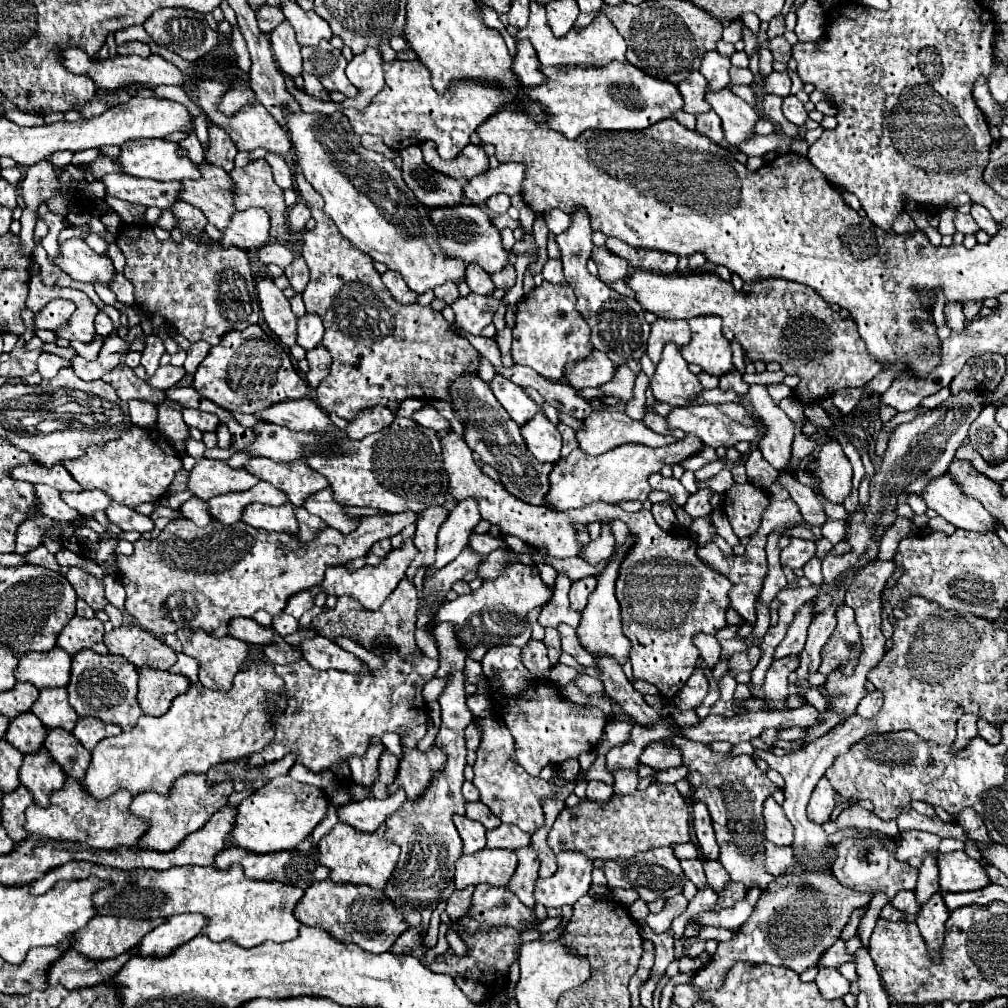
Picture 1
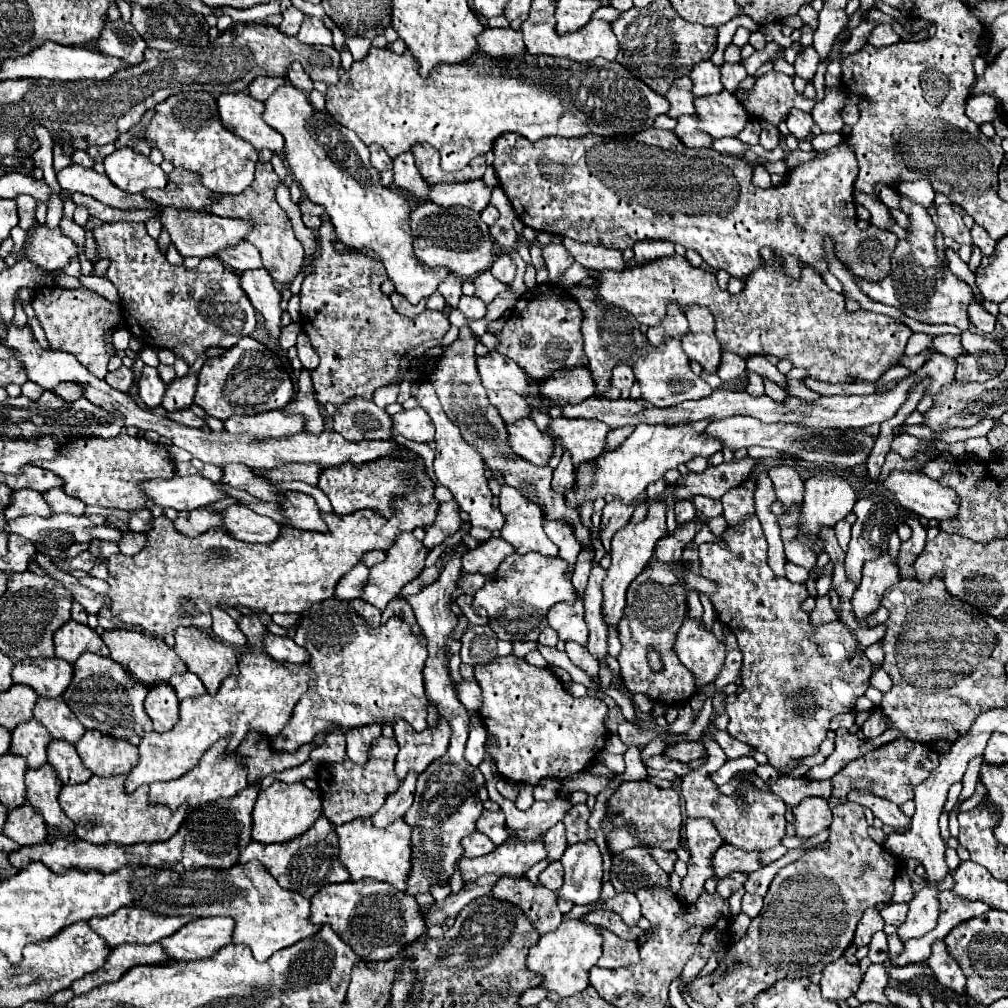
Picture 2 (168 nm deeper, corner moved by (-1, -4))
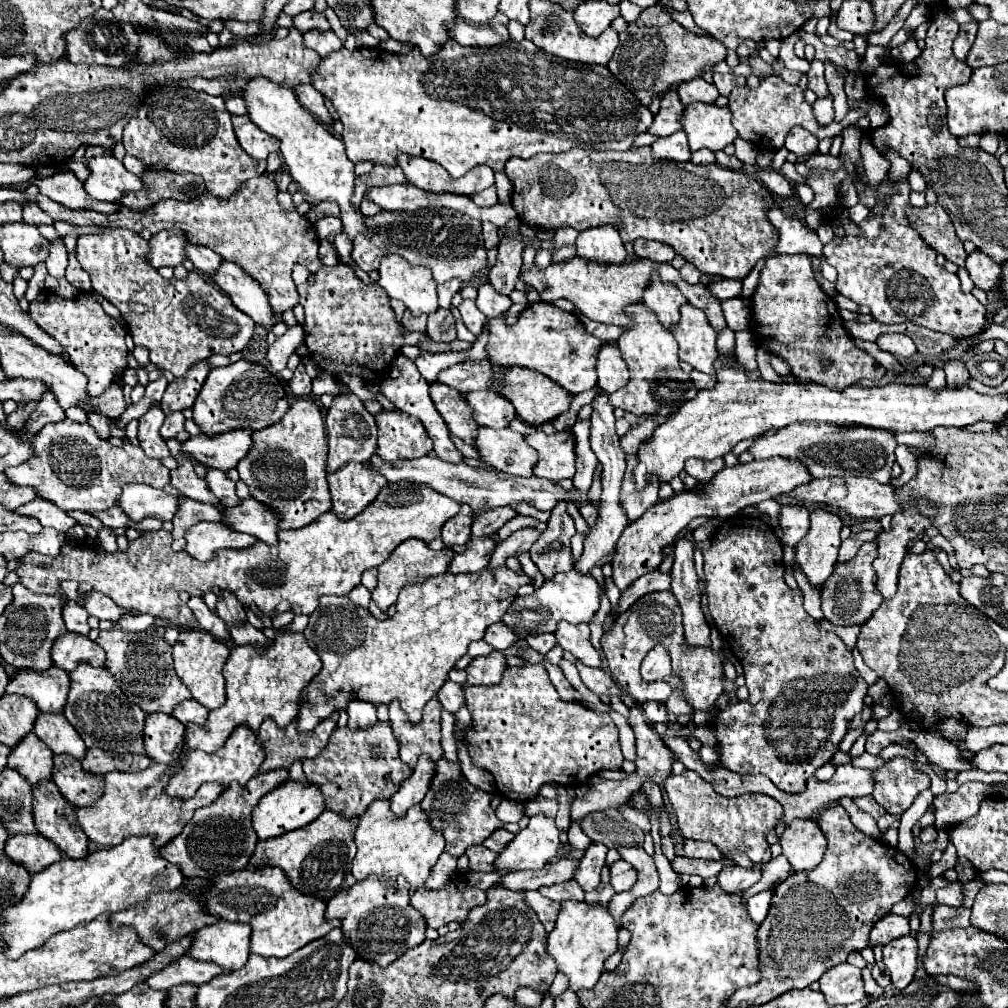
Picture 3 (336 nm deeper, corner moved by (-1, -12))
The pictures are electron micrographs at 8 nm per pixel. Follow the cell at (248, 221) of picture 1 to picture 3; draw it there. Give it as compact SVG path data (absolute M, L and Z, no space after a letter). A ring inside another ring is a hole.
M175 229L155 233L149 239L149 243L151 243L151 247L149 247L147 259L151 259L151 267L155 267L155 269L159 269L159 267L177 267L185 259L183 245L187 245L187 241Z

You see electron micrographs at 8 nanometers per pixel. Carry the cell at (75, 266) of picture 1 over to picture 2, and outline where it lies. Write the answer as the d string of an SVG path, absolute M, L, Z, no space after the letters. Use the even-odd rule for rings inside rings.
M39 225L31 237L27 257L45 271L61 271L69 265L71 257L79 257L79 247L73 239L63 235L59 227L47 229L45 225Z

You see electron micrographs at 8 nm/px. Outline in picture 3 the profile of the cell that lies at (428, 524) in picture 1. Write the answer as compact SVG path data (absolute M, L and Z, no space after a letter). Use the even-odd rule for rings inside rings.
M463 505L461 511L443 525L443 541L447 547L451 545L465 545L471 537L471 523L473 523L473 509Z

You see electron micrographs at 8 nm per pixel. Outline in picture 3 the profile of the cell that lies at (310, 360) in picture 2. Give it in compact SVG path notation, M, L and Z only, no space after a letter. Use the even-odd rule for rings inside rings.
M299 365L293 373L293 379L289 381L289 389L293 395L301 397L301 395L309 395L311 393L311 377L305 373L305 367Z

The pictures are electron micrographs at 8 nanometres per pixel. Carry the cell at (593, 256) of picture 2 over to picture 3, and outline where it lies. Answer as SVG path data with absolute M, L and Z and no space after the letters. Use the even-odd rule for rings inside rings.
M601 225L579 233L577 255L599 263L623 263L627 253L619 231L611 225Z

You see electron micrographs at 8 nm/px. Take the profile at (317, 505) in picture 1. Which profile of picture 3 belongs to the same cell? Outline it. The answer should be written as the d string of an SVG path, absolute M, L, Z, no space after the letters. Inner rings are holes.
M247 497L239 505L223 511L221 523L223 521L231 529L253 535L255 539L259 539L263 543L269 543L269 545L277 543L279 515L275 511L271 511L267 505L257 503L253 497Z

